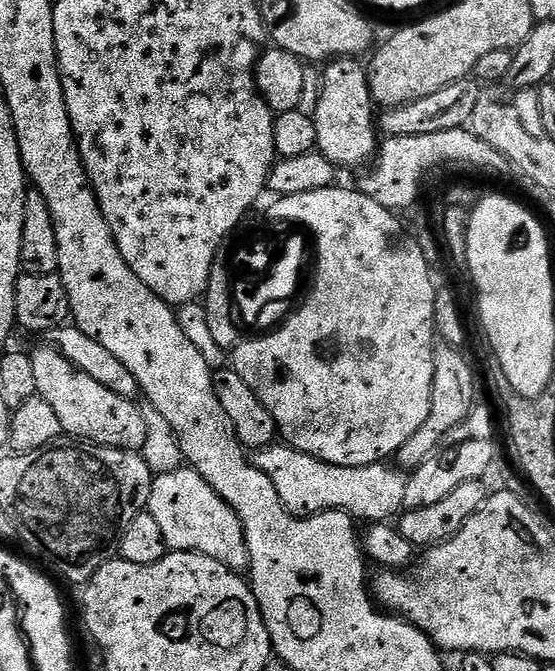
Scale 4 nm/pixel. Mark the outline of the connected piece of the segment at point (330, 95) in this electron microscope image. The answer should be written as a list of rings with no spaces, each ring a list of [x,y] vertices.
[[[337,58],[323,69],[320,82],[318,110],[314,117],[316,121],[316,146],[318,151],[340,170],[356,168],[359,164],[364,163],[367,165],[378,151],[376,120],[372,117],[372,108],[374,109],[372,91],[368,85],[368,73],[365,65],[362,66],[360,63],[361,61],[356,58]]]

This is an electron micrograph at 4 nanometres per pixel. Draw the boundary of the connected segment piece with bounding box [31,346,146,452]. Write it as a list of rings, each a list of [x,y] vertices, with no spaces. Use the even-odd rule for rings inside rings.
[[[55,346],[33,351],[31,358],[34,362],[34,378],[38,381],[36,394],[50,402],[50,407],[58,414],[58,422],[62,422],[65,434],[90,444],[101,444],[104,448],[125,448],[127,452],[141,451],[146,440],[146,425],[139,407],[133,401],[119,397],[113,390],[106,389],[94,378],[90,378],[90,375],[70,363]]]

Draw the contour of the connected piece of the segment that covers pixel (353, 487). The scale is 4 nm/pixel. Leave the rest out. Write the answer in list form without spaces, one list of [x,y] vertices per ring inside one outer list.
[[[288,444],[259,449],[252,461],[274,482],[284,508],[298,517],[343,510],[360,522],[388,522],[399,517],[404,508],[408,476],[388,462],[349,468],[334,466]]]

